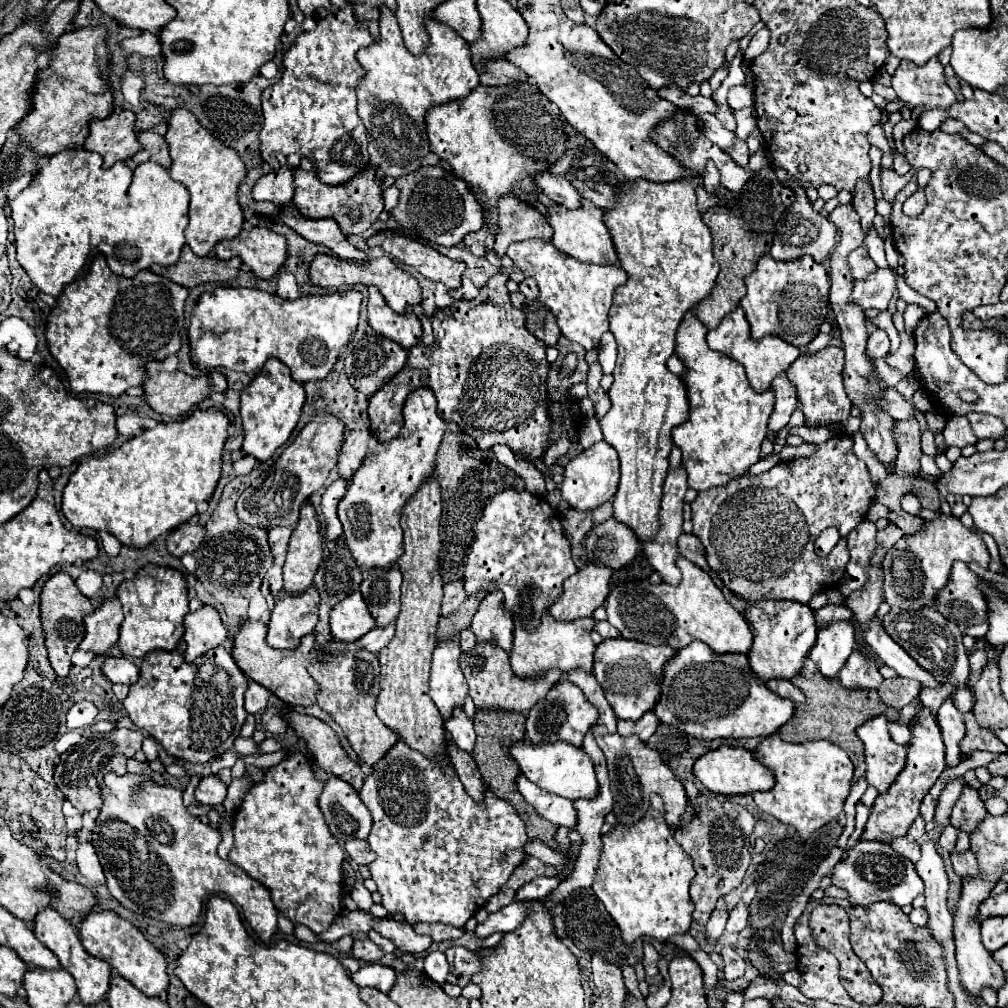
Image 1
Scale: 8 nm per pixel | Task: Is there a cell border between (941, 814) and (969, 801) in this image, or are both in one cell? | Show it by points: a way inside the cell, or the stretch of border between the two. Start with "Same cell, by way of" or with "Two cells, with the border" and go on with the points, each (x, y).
Two cells, with the border (951, 825), (951, 813), (954, 809), (954, 804), (956, 804), (956, 800), (960, 798), (962, 790), (967, 786)

